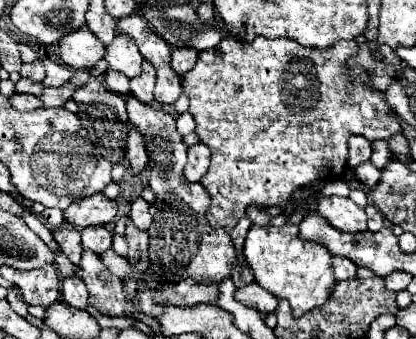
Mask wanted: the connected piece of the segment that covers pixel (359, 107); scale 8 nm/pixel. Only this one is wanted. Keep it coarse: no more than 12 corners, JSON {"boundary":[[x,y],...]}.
{"boundary":[[222,39],[182,89],[212,227],[400,133],[356,41]]}

